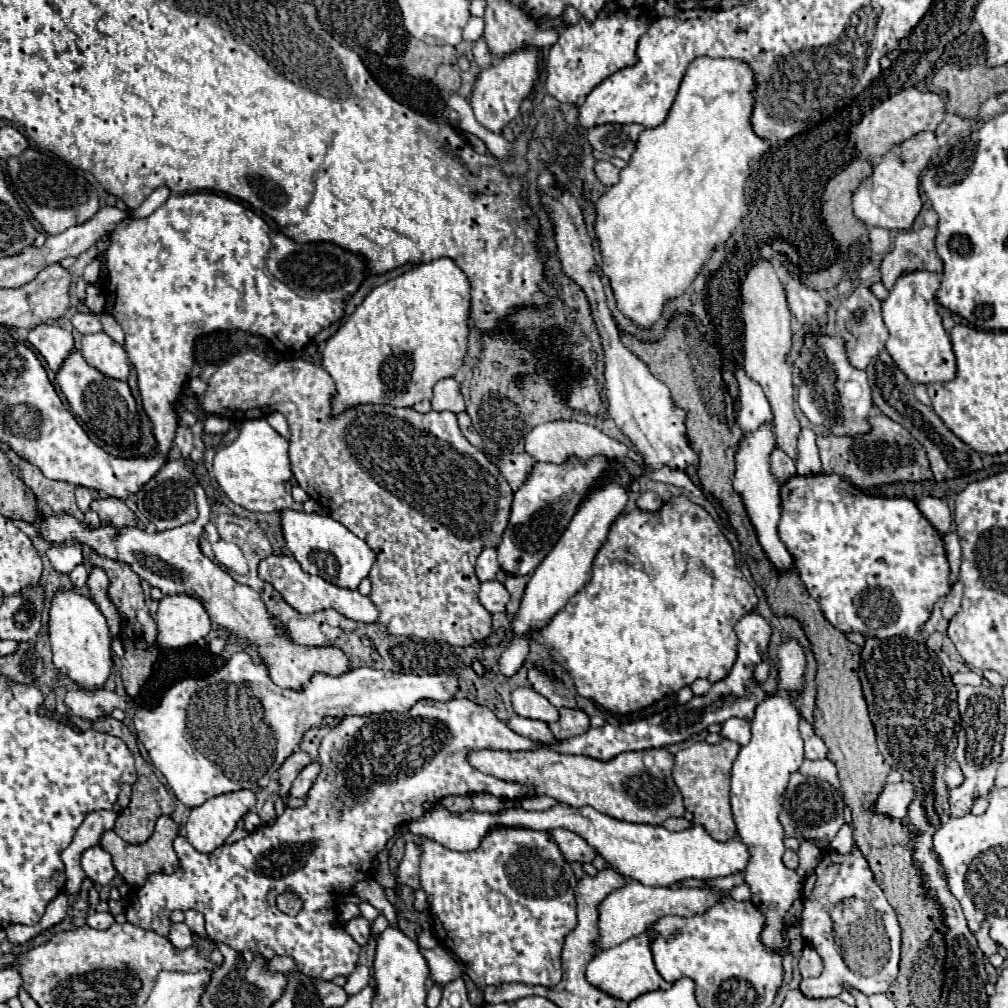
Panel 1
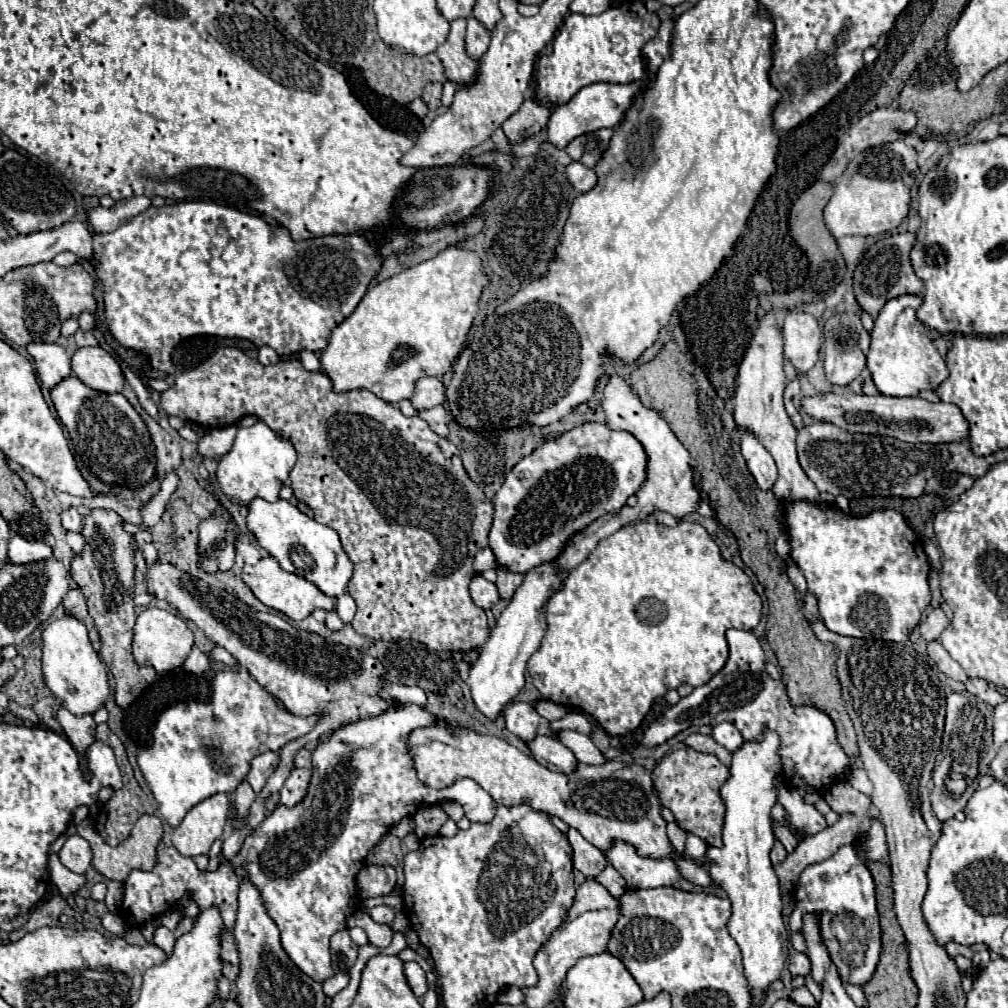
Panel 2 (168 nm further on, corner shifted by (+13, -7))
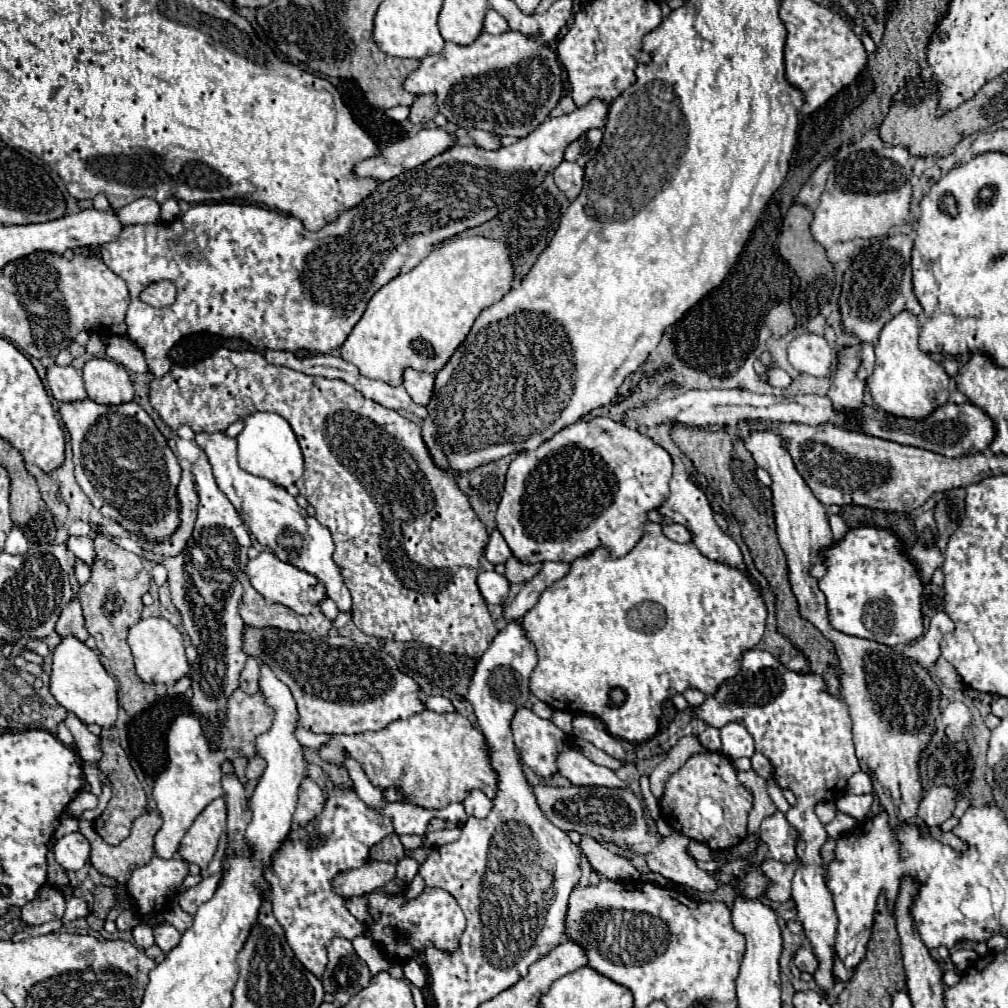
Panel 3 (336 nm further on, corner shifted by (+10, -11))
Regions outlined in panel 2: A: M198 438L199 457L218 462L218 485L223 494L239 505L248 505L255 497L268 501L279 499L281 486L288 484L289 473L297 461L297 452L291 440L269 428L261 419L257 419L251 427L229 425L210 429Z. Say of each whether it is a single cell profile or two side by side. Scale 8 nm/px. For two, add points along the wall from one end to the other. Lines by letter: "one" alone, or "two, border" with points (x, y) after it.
A: two, border (237, 427), (230, 450), (218, 462)

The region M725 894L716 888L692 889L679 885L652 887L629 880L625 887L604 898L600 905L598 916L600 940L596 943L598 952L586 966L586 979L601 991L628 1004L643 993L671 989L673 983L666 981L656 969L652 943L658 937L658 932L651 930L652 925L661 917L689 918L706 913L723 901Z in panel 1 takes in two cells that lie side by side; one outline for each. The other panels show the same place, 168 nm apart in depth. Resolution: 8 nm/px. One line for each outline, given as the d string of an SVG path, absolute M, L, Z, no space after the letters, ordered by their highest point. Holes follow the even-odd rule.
M629 880L625 887L617 889L604 898L599 908L598 930L600 940L597 950L610 949L641 933L649 932L652 925L656 924L661 917L678 916L694 917L706 913L714 905L725 899L725 892L713 889L687 888L686 886L674 885L674 887L652 887Z
M649 930L610 949L599 950L586 966L586 979L601 991L628 1004L643 993L671 989L673 983L666 981L656 969L652 953L652 943L656 937L658 932Z

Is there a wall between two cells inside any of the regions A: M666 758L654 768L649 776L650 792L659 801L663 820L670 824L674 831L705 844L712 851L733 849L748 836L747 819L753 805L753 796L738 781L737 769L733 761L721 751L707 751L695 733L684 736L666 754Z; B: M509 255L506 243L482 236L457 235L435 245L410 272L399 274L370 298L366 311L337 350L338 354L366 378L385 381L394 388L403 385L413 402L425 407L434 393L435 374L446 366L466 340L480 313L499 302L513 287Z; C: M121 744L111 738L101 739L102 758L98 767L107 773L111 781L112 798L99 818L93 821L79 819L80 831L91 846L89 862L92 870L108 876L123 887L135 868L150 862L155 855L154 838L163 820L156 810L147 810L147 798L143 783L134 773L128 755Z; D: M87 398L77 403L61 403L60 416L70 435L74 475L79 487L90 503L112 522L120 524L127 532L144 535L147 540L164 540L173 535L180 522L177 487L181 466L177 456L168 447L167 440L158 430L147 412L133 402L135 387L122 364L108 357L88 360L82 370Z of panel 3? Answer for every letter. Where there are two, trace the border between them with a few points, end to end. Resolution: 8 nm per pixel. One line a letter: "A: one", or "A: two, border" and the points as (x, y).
A: two, border (706, 751), (704, 750), (692, 755), (665, 781), (659, 801)
B: two, border (434, 374), (408, 367), (402, 373), (403, 384)
C: two, border (148, 810), (132, 823), (129, 833), (116, 845), (110, 845), (95, 831), (93, 821)
D: two, border (87, 397), (106, 404), (132, 401)

